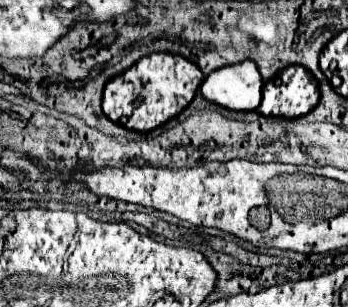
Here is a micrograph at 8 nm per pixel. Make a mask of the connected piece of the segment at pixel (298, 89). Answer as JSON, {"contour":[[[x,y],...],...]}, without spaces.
{"contour":[[[303,66],[284,68],[280,72],[280,86],[273,83],[270,80],[263,86],[263,98],[258,112],[264,116],[298,118],[319,103],[319,85]]]}

